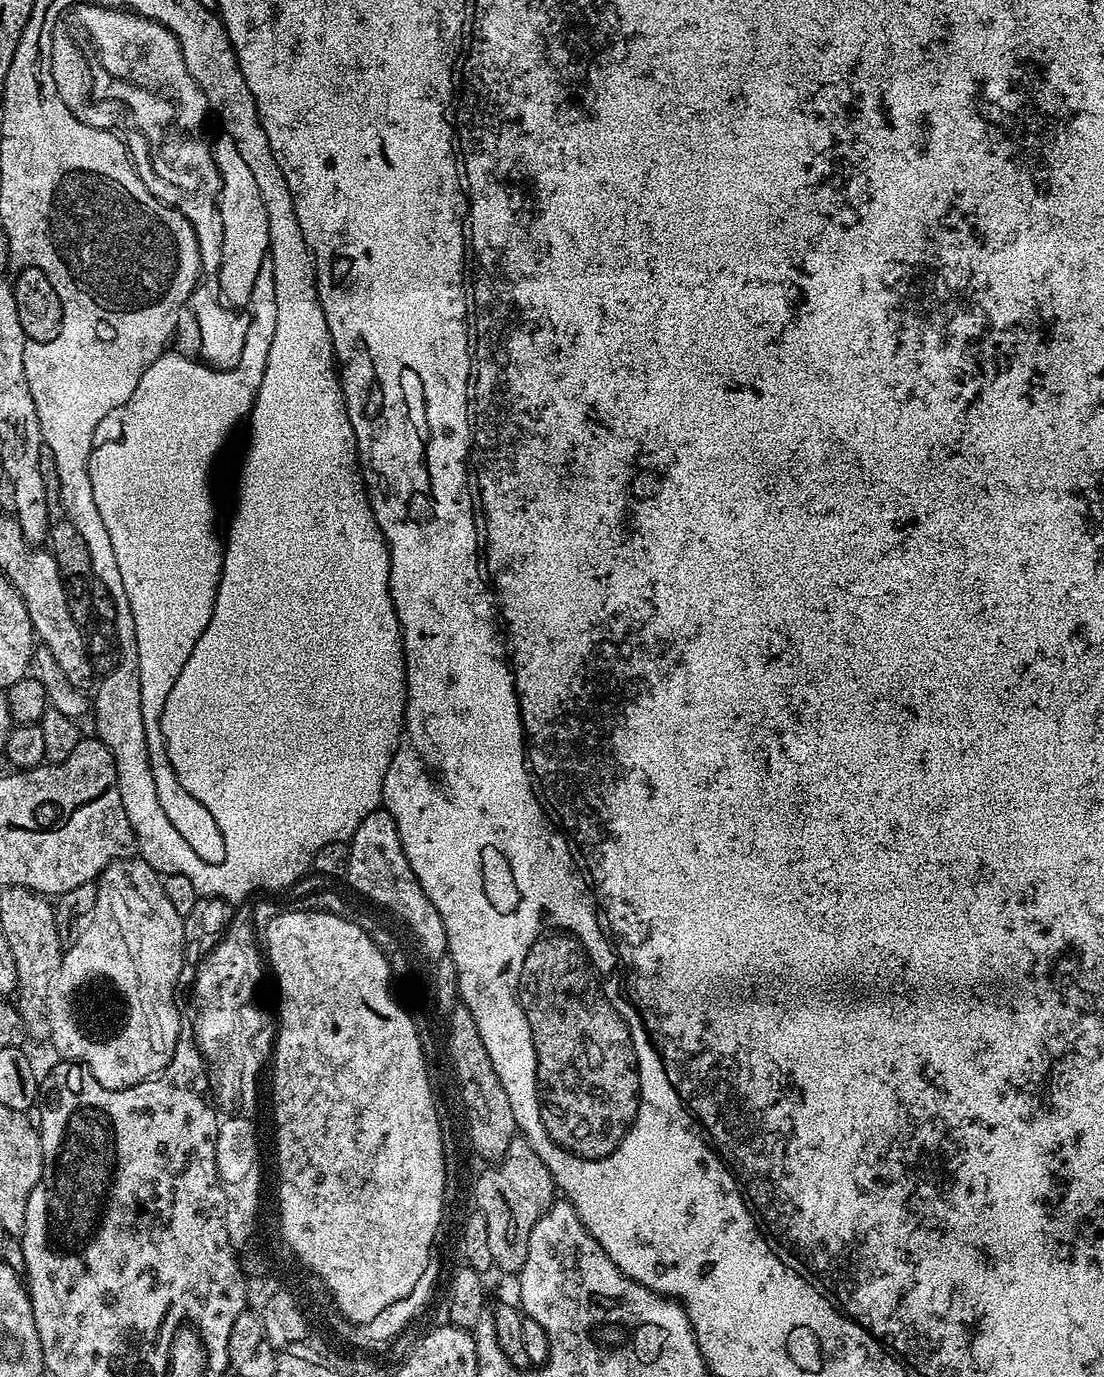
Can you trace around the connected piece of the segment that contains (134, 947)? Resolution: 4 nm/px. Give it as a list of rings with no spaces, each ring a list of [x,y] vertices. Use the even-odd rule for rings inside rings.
[[[139,858],[115,860],[110,866],[106,866],[95,881],[97,886],[97,901],[91,915],[87,917],[85,928],[79,929],[76,941],[65,951],[60,960],[60,969],[56,977],[52,979],[52,985],[48,991],[48,1021],[50,1022],[50,1044],[56,1047],[56,1052],[68,1062],[84,1065],[92,1077],[104,1088],[129,1088],[140,1084],[143,1080],[151,1080],[159,1074],[172,1060],[176,1049],[176,1043],[180,1037],[182,1021],[180,1012],[176,1009],[176,983],[184,972],[184,917],[170,906],[166,899],[166,893],[162,891],[162,877],[150,865]]]

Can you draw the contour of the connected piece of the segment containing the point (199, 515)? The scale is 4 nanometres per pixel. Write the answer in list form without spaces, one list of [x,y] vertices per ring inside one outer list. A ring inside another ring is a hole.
[[[265,259],[261,264],[261,269],[258,270],[258,276],[254,279],[253,292],[250,294],[249,305],[250,311],[252,310],[252,317],[248,320],[248,329],[243,329],[244,345],[242,346],[241,357],[238,358],[234,368],[217,370],[199,359],[196,359],[197,361],[187,360],[184,356],[171,356],[171,354],[159,356],[142,374],[135,394],[129,398],[122,409],[123,422],[120,440],[93,447],[88,459],[90,486],[94,486],[94,502],[98,505],[98,515],[102,518],[102,523],[106,525],[106,531],[110,533],[110,543],[114,546],[118,571],[122,574],[122,586],[126,589],[126,596],[130,600],[131,613],[134,614],[135,637],[138,644],[138,682],[140,683],[140,701],[142,702],[142,727],[145,730],[146,750],[149,754],[150,774],[154,778],[154,790],[158,794],[158,803],[162,806],[168,821],[174,825],[174,830],[178,830],[178,835],[187,842],[190,850],[194,850],[194,854],[198,854],[198,858],[202,858],[202,862],[210,863],[222,862],[222,858],[226,854],[226,842],[222,842],[222,830],[218,830],[218,822],[214,822],[213,816],[206,811],[206,806],[202,806],[202,802],[198,802],[198,798],[194,798],[194,794],[190,794],[182,787],[182,782],[178,782],[178,774],[174,774],[174,766],[170,766],[170,754],[166,750],[166,738],[162,734],[162,710],[166,710],[166,698],[170,698],[170,694],[174,690],[174,682],[178,682],[178,674],[182,674],[182,666],[186,666],[186,658],[190,658],[190,654],[194,654],[194,646],[198,646],[198,638],[202,638],[202,630],[206,630],[206,626],[210,626],[210,614],[214,610],[216,591],[222,574],[224,544],[222,543],[221,533],[216,533],[216,508],[212,505],[212,488],[210,487],[212,459],[215,458],[216,451],[223,446],[228,431],[243,416],[245,419],[251,413],[258,390],[262,386],[262,374],[266,370],[266,358],[270,354],[270,342],[274,342],[274,329],[278,319],[278,298],[274,298],[274,270],[272,269],[271,259]],[[168,372],[184,372],[184,388],[188,388],[188,372],[192,372],[192,380],[200,380],[200,512],[196,512],[196,472],[192,472],[192,424],[188,424],[188,416],[192,416],[192,396],[180,396],[180,400],[184,400],[184,408],[176,408],[176,396],[168,396]],[[176,508],[180,508],[180,528],[176,528]]]

